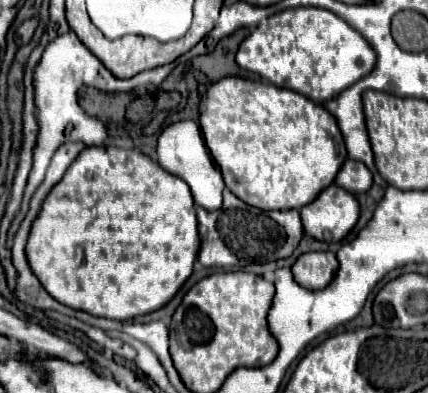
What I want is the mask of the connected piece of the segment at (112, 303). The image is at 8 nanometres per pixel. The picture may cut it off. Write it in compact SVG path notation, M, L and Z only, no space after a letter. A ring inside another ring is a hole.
M89 146L45 198L29 234L27 258L31 270L55 300L93 316L123 322L163 308L193 274L197 248L195 204L183 180L165 172L165 168L141 152L127 154L111 146ZM91 178L101 178L101 184L91 188Z

